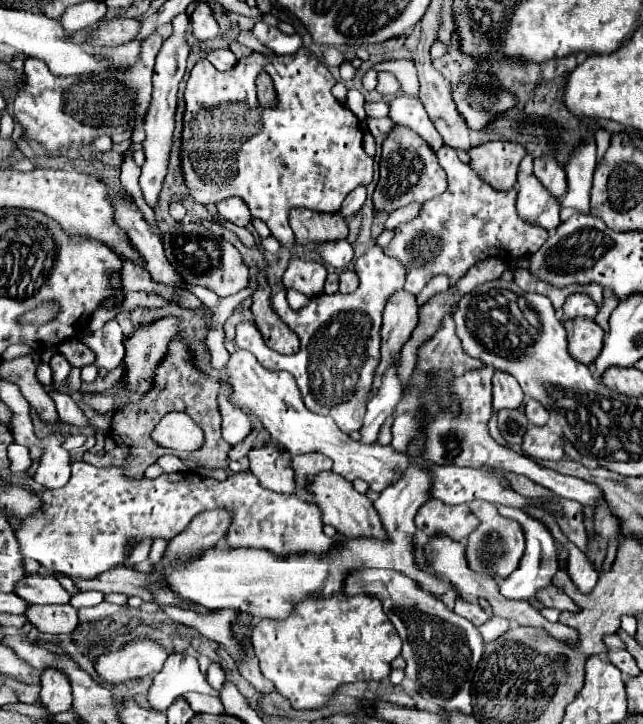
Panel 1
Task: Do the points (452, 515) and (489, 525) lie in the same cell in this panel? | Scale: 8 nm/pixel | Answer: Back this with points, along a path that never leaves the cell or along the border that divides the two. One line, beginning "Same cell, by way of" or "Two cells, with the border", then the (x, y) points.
Two cells, with the border (466, 542), (466, 540), (469, 538), (469, 535), (472, 534), (472, 532), (476, 530), (476, 528), (479, 526), (478, 517), (469, 509), (469, 503)

